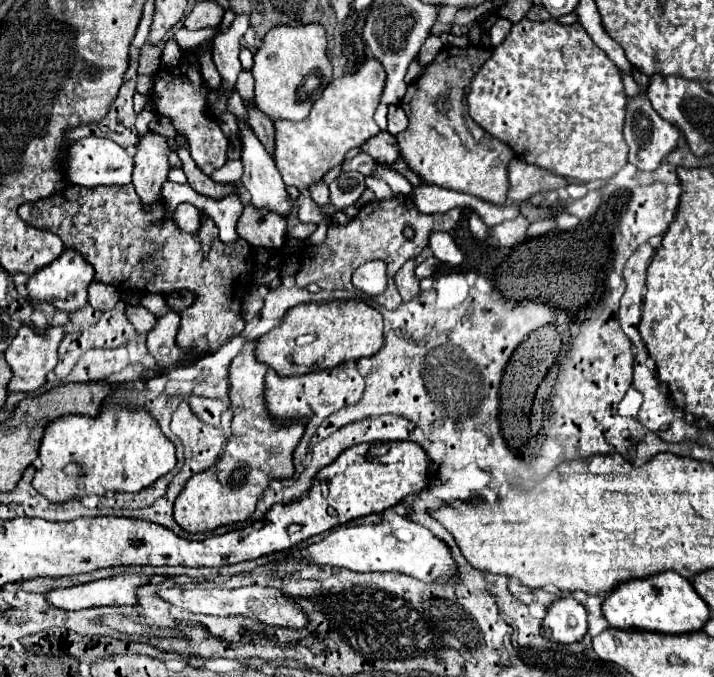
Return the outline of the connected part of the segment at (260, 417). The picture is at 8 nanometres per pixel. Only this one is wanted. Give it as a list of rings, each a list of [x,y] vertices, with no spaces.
[[[255,342],[243,344],[241,352],[233,358],[229,370],[233,434],[219,460],[211,468],[191,476],[175,500],[173,518],[185,532],[201,534],[233,522],[245,522],[255,512],[255,504],[271,480],[293,476],[293,452],[303,438],[307,420],[279,424],[279,420],[267,412],[267,402],[263,400],[267,368],[269,366],[255,356]]]

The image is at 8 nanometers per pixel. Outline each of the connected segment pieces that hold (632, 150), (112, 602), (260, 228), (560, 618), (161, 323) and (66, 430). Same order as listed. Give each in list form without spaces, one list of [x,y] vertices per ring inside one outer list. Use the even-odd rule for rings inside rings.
[[[639,86],[637,96],[627,98],[625,106],[625,142],[629,146],[629,162],[635,164],[639,170],[655,170],[663,156],[667,156],[679,142],[679,130],[675,130],[675,124],[663,120],[659,112],[651,106],[647,94]]]
[[[119,574],[103,580],[93,580],[79,586],[55,588],[45,594],[45,600],[63,610],[83,610],[91,606],[123,606],[135,604],[135,590],[147,584],[153,576],[147,574]]]
[[[243,202],[243,214],[237,220],[239,238],[251,246],[279,248],[285,240],[287,216],[275,216],[275,212],[255,212],[251,202]]]
[[[575,598],[555,600],[545,614],[541,634],[559,644],[571,644],[587,632],[587,610]]]
[[[169,310],[167,314],[157,318],[157,324],[147,334],[147,348],[149,354],[157,360],[161,368],[175,366],[183,360],[183,350],[175,346],[175,332],[179,328],[179,314]]]
[[[101,406],[99,416],[81,416],[81,414],[69,414],[63,418],[53,420],[47,424],[43,442],[39,448],[39,460],[43,462],[43,468],[35,472],[33,478],[33,488],[43,494],[51,502],[63,502],[69,498],[79,498],[79,496],[103,496],[107,492],[137,492],[151,482],[155,482],[159,476],[167,474],[175,466],[175,446],[173,442],[161,432],[161,426],[157,420],[147,412],[143,406],[129,408],[129,406]],[[69,464],[77,466],[77,474],[69,476],[65,468]]]

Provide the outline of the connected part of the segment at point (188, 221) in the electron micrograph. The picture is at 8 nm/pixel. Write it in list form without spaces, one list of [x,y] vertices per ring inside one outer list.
[[[189,202],[179,204],[173,218],[175,218],[177,226],[179,226],[181,230],[185,230],[185,232],[191,232],[191,234],[193,234],[193,232],[197,232],[197,228],[199,228],[199,210],[197,210],[193,204],[189,204]]]

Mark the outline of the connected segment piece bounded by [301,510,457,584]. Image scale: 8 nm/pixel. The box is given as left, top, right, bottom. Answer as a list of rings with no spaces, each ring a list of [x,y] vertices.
[[[385,510],[381,522],[377,524],[355,524],[333,530],[325,536],[325,540],[305,548],[301,560],[349,568],[355,572],[401,572],[421,582],[437,584],[445,584],[457,574],[457,566],[449,554],[449,548],[427,528],[395,514],[393,510]]]

